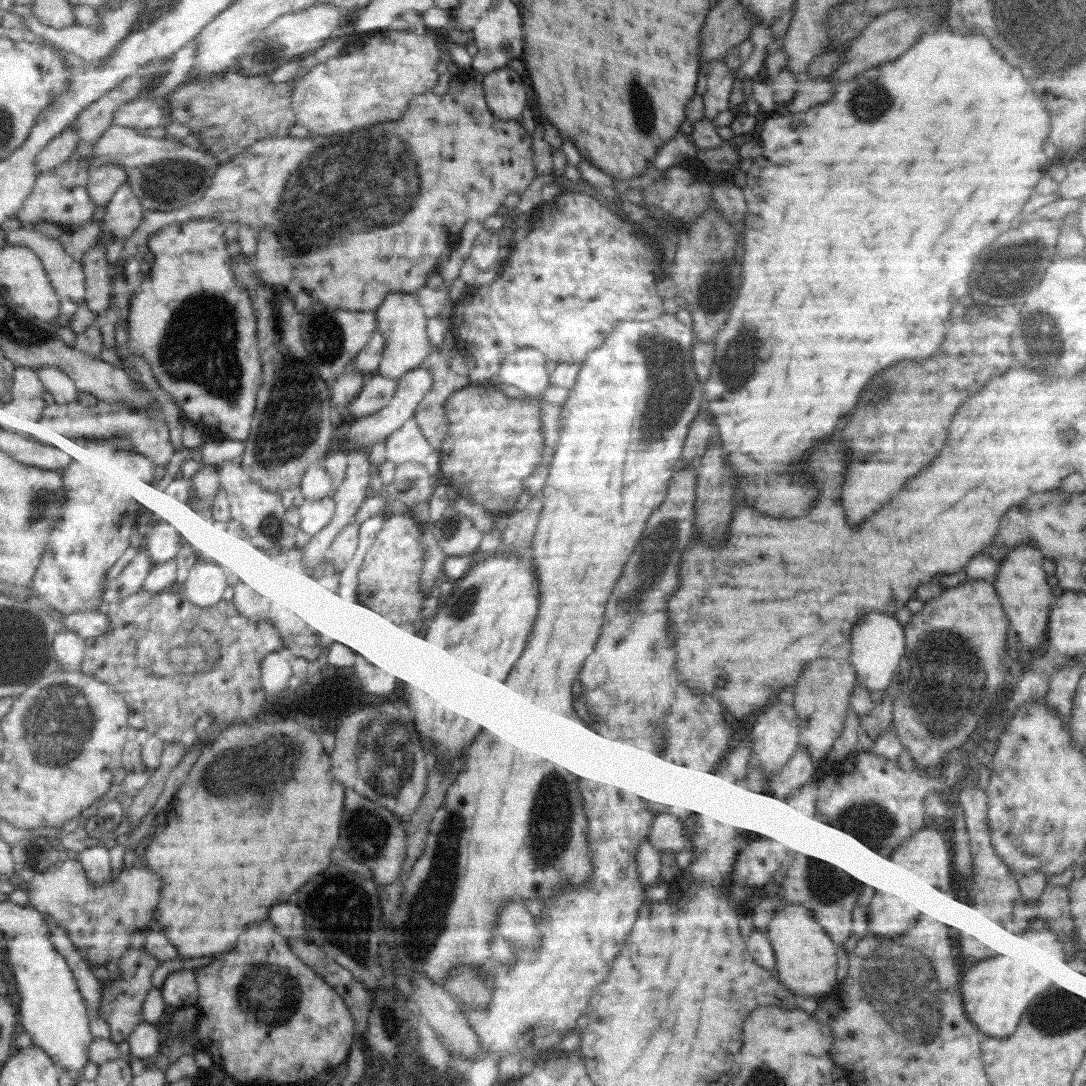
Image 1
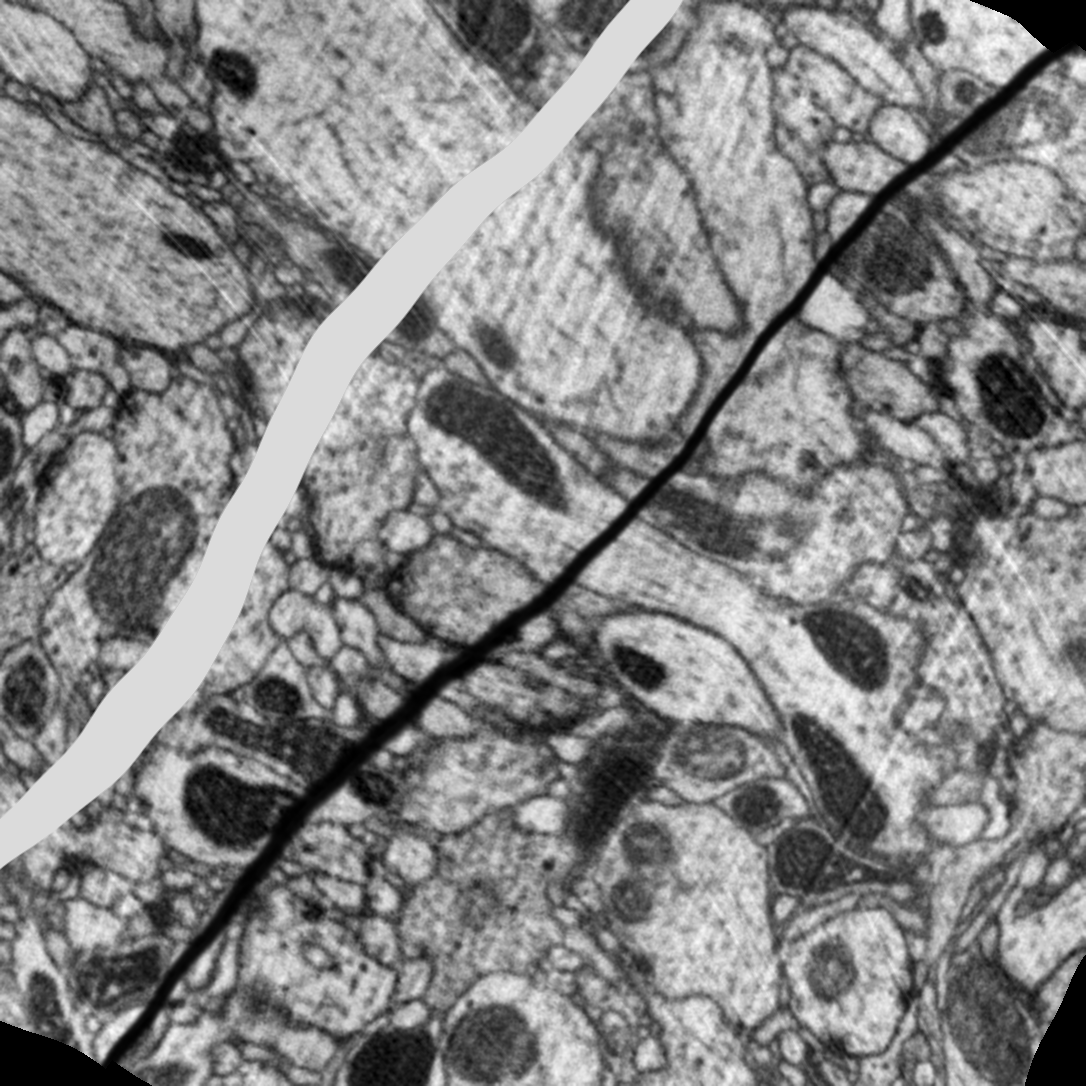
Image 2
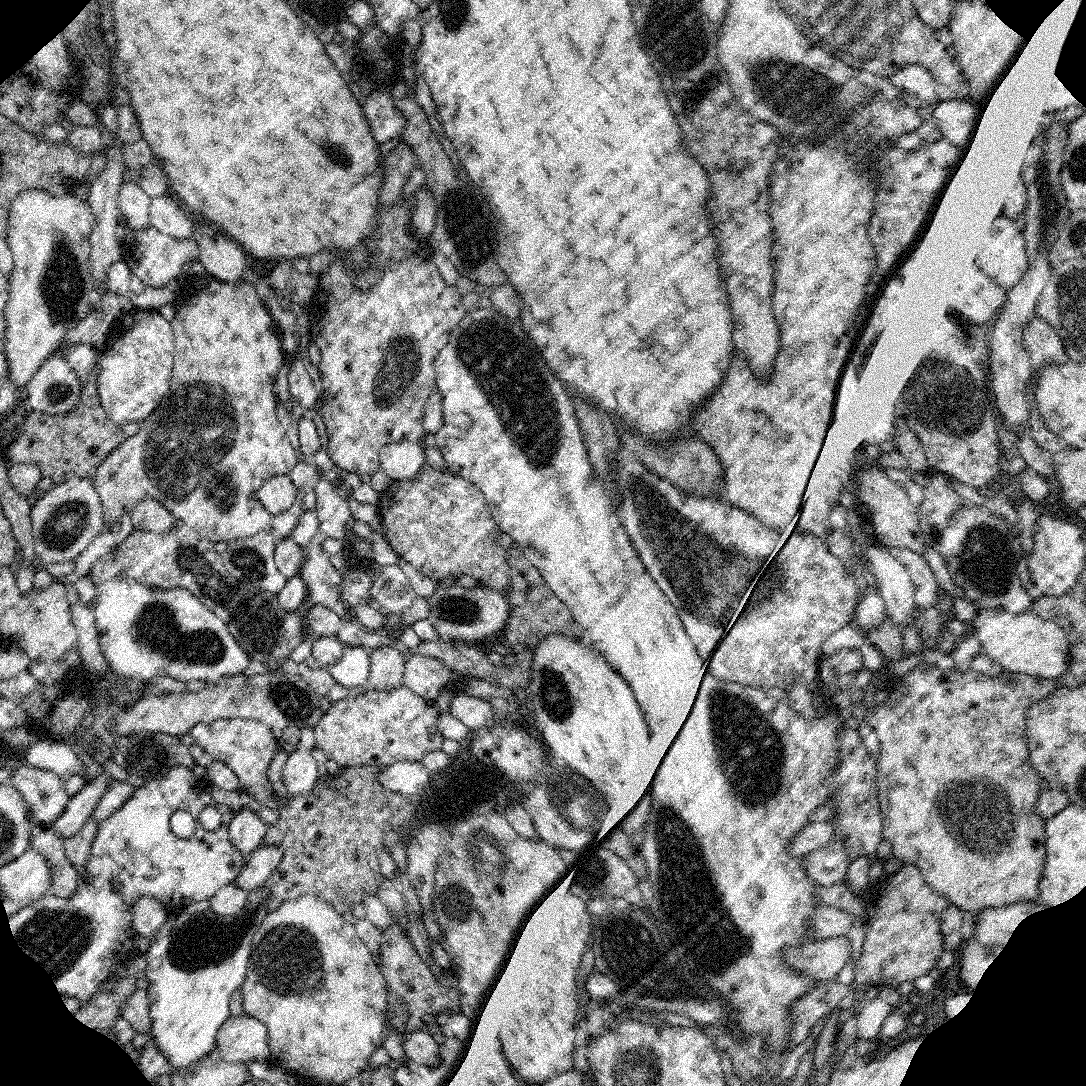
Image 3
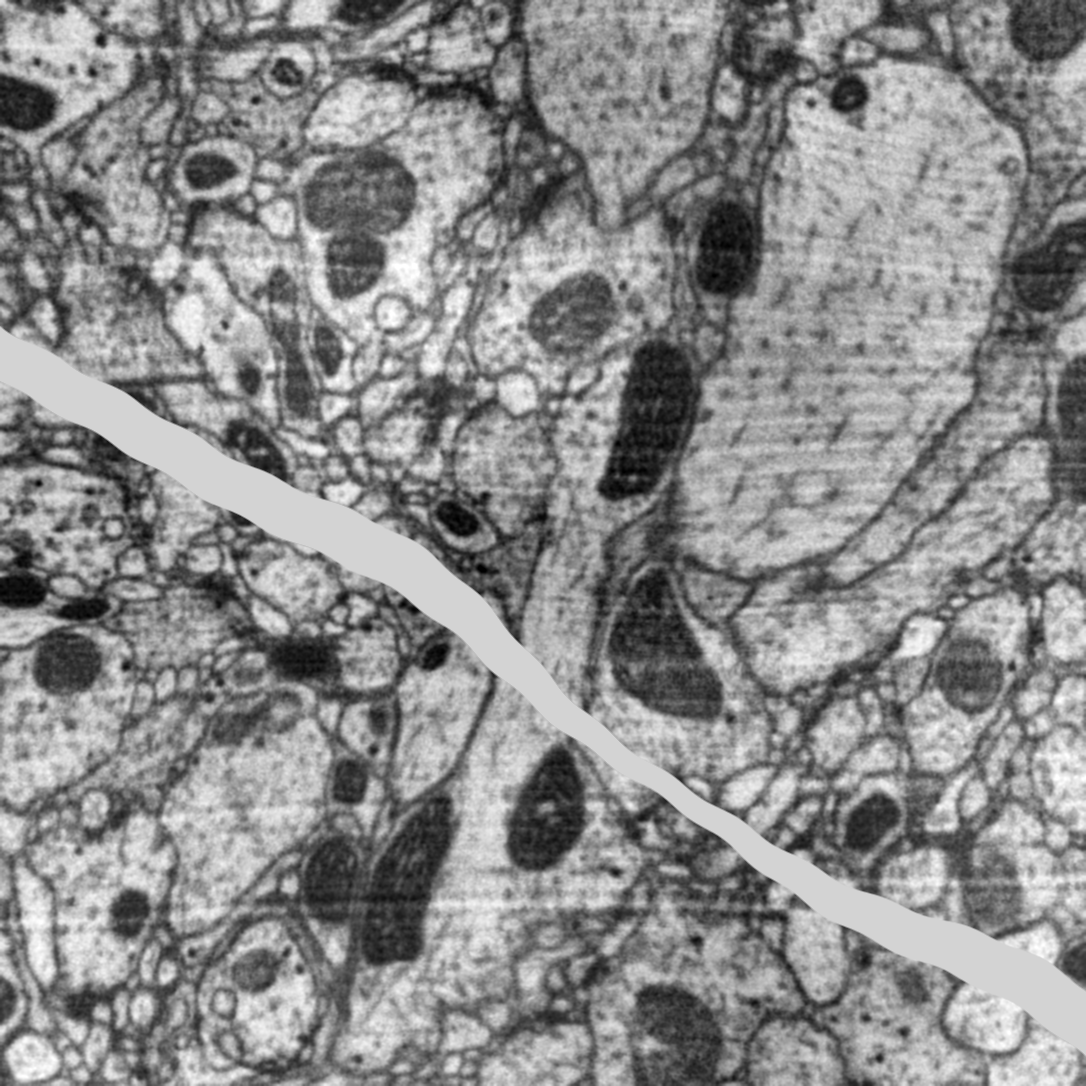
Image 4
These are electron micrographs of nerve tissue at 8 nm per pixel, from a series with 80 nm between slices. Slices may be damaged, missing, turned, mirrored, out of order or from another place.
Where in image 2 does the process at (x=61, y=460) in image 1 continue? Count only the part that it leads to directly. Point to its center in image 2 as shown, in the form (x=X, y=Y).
(x=227, y=972)

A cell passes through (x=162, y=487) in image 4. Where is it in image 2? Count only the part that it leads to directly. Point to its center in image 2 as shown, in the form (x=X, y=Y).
(x=333, y=850)

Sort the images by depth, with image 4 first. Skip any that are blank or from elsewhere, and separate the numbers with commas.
4, 3, 2, 1

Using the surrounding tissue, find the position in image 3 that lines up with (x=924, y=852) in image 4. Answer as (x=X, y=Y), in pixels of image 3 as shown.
(x=1043, y=546)

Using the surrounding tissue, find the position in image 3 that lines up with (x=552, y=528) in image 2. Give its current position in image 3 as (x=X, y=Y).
(x=524, y=477)

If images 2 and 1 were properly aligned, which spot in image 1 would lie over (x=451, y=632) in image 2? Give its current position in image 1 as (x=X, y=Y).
(x=449, y=450)

